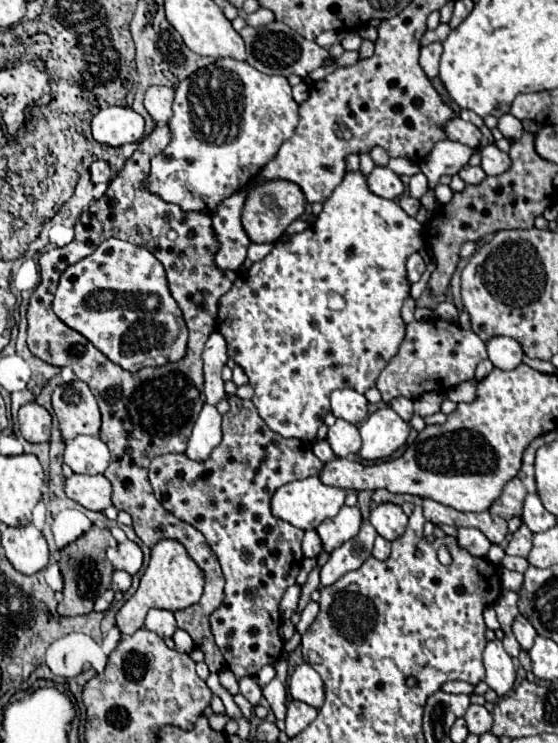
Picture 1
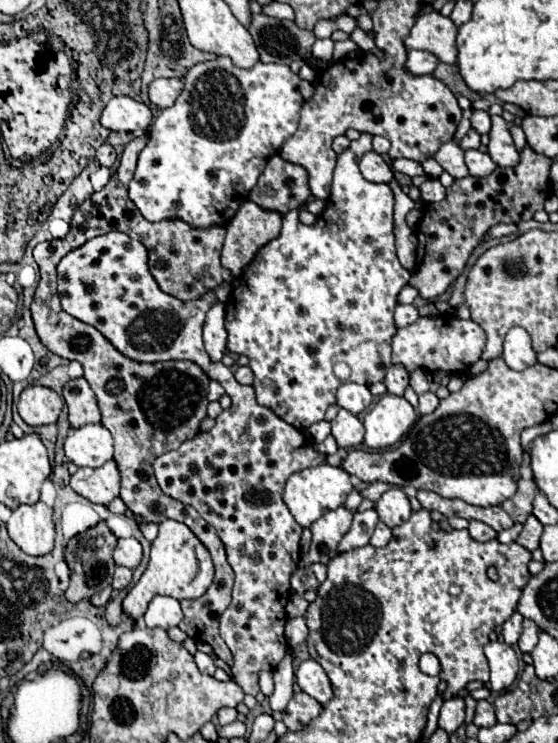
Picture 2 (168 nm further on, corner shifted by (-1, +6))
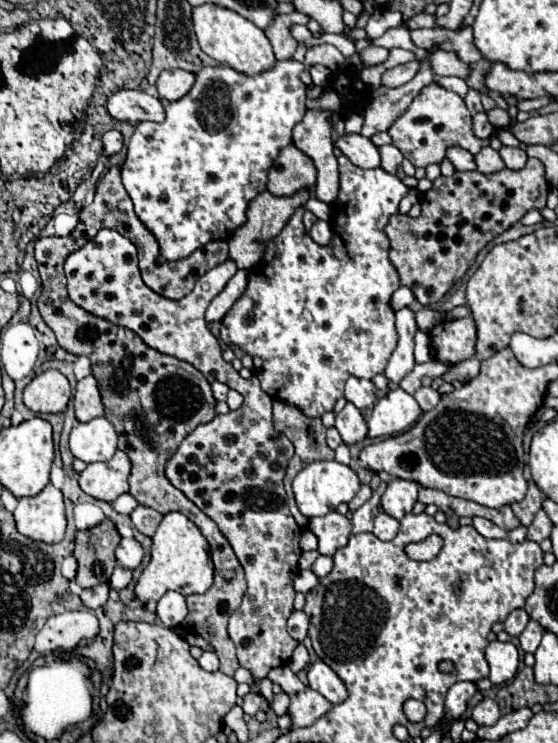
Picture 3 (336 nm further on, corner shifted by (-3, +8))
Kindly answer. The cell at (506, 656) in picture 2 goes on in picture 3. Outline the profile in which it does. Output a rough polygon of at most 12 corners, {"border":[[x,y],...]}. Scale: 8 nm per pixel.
{"border":[[512,643],[486,647],[488,679],[502,685],[516,677],[520,657]]}

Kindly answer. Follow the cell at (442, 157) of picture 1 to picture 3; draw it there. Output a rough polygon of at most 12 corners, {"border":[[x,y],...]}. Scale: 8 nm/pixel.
{"border":[[476,113],[472,131],[478,139],[492,135],[492,125],[486,113]]}

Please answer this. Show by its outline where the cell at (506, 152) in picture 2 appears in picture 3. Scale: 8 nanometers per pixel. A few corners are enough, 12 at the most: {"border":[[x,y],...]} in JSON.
{"border":[[502,145],[500,157],[508,169],[522,169],[524,149]]}

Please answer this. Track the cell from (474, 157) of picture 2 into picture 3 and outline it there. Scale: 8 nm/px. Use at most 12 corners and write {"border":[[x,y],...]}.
{"border":[[482,147],[474,157],[484,175],[504,169],[498,151]]}

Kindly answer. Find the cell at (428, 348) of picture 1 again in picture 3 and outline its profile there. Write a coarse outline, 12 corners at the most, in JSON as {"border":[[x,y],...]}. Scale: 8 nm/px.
{"border":[[472,317],[428,331],[434,355],[454,365],[476,353]]}

